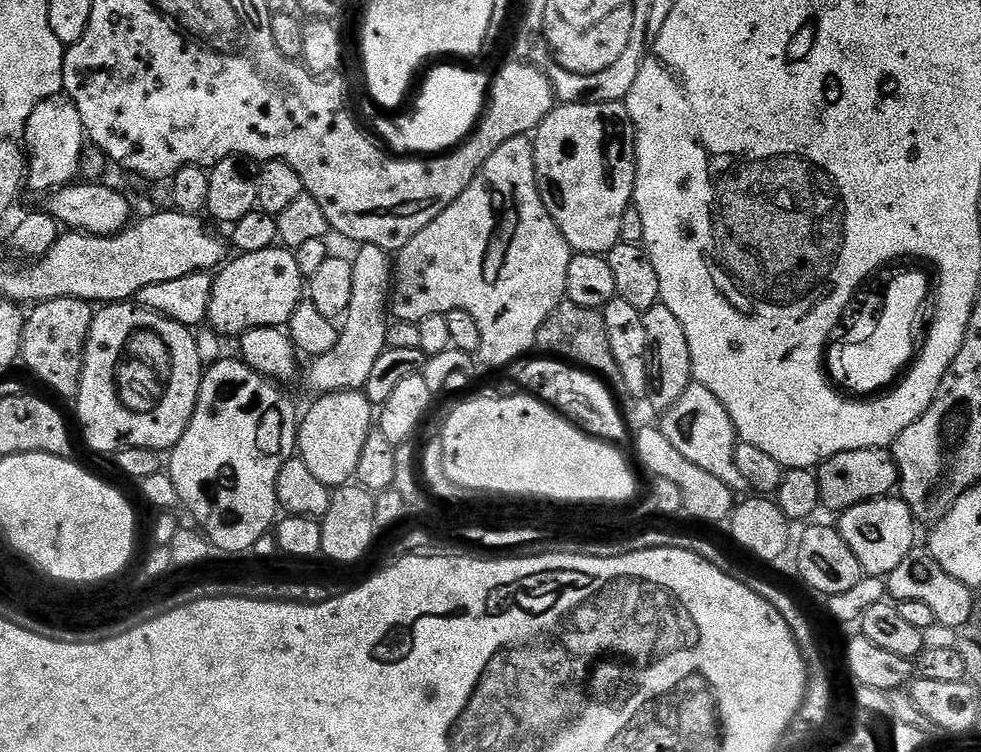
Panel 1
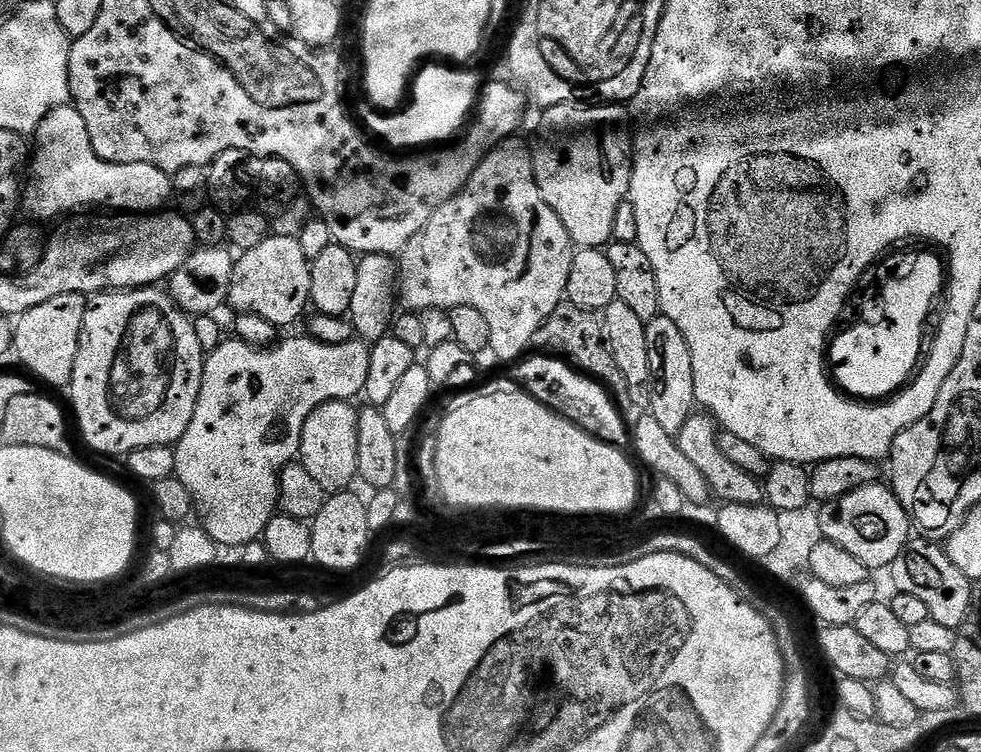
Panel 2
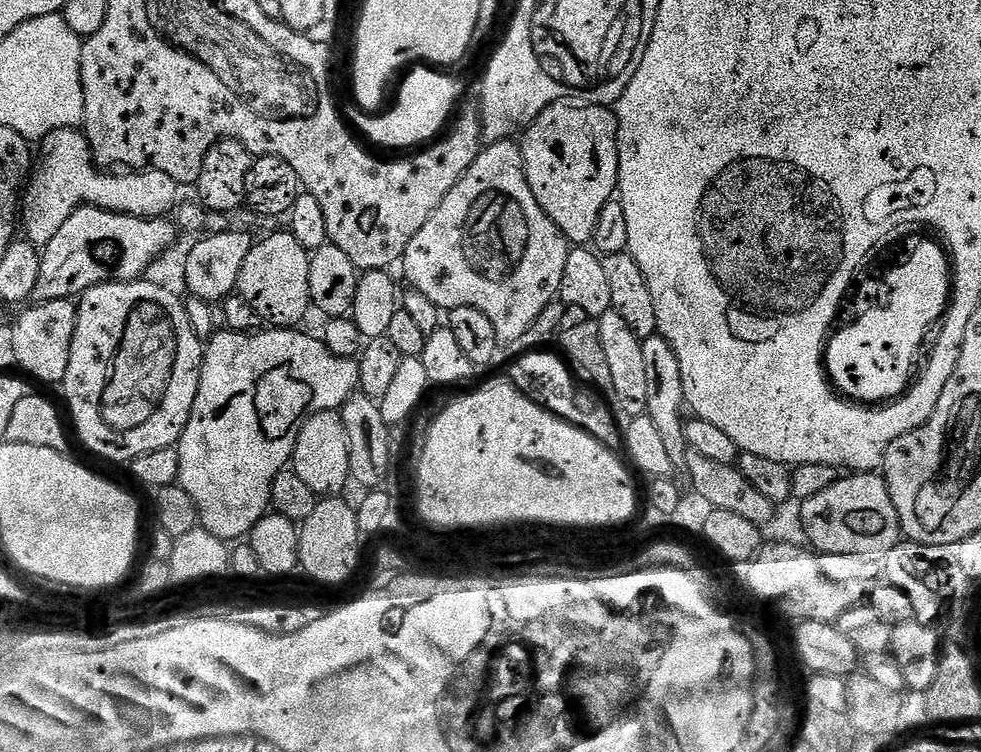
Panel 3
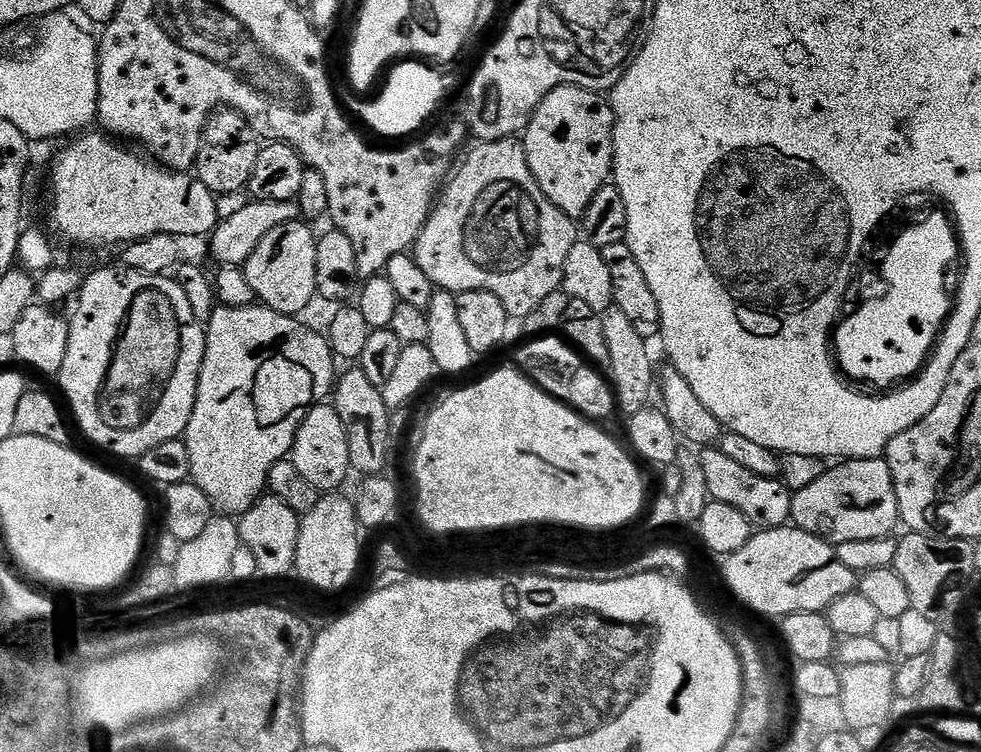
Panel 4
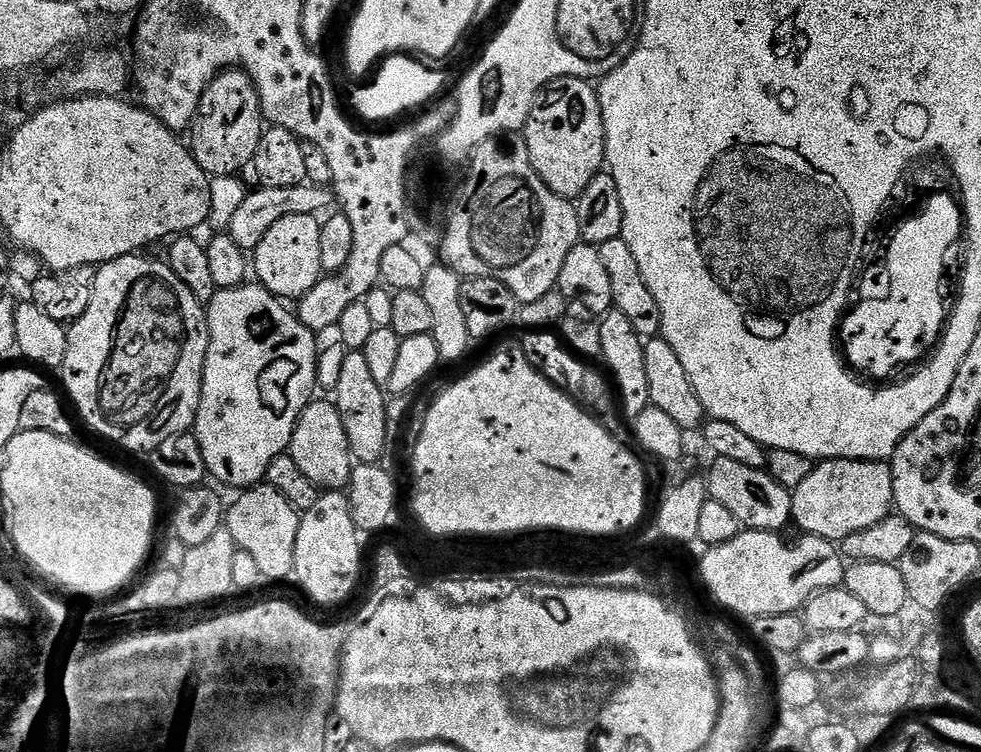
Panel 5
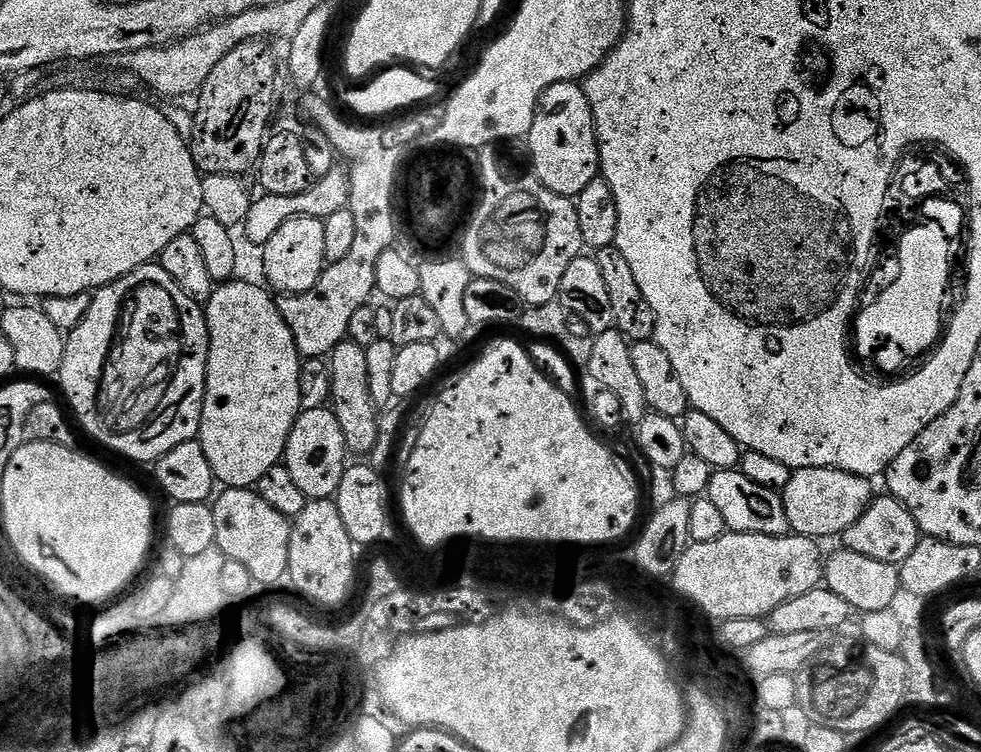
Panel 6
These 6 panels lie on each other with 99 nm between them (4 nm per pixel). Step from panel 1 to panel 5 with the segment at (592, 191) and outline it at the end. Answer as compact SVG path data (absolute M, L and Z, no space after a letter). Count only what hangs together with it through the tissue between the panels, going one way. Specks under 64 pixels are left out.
M573 80L547 93L548 101L537 103L532 109L532 117L523 129L522 137L528 143L527 163L536 171L536 179L545 184L556 196L579 198L590 186L595 176L601 175L605 167L604 159L604 123L602 122L602 106L597 89L583 80Z

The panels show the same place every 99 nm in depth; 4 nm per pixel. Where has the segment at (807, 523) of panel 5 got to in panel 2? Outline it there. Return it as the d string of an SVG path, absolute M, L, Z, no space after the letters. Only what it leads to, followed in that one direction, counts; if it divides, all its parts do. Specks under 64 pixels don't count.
M887 483L867 484L842 498L827 501L820 508L820 518L823 539L842 546L870 570L887 569L910 542L909 514Z

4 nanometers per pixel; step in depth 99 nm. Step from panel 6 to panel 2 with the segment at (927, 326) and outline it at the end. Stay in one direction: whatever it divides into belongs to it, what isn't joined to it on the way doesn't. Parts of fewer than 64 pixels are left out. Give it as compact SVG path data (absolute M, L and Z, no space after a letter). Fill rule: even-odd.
M922 254L920 260L916 260L916 266L910 266L907 270L914 270L914 278L906 278L906 294L890 294L890 302L884 302L880 312L874 313L869 320L857 319L848 326L853 328L846 329L840 337L837 335L831 341L830 376L849 397L859 398L864 402L891 397L917 371L922 345L925 343L924 323L932 312L932 304L935 305L938 301L938 294L934 289L940 288L940 264L936 264L932 256ZM891 302L898 302L902 306L896 310Z

